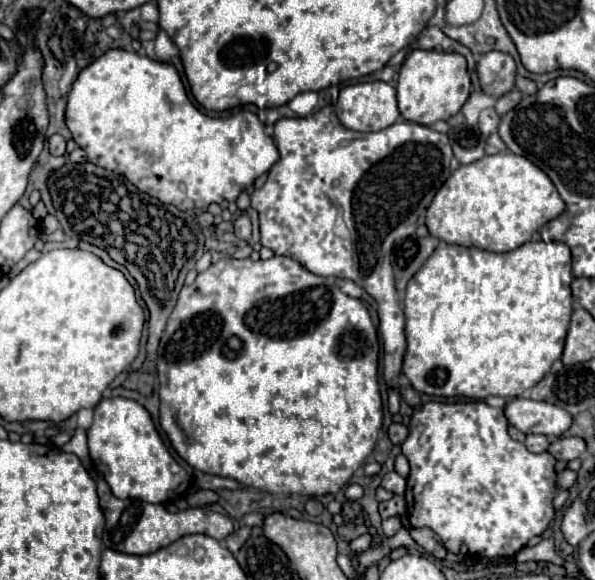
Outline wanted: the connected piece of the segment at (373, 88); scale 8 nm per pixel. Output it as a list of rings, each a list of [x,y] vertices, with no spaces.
[[[358,82],[340,90],[340,98],[336,104],[338,120],[356,132],[376,132],[392,126],[400,116],[396,106],[396,88],[388,82]]]

